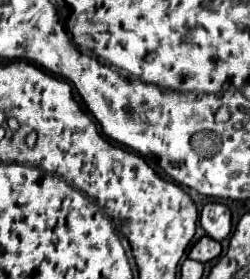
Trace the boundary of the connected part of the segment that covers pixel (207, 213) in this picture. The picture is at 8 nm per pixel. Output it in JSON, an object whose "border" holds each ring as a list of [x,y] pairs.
{"border":[[[206,203],[200,213],[202,229],[216,241],[222,241],[232,231],[232,215],[230,209],[222,203]]]}

